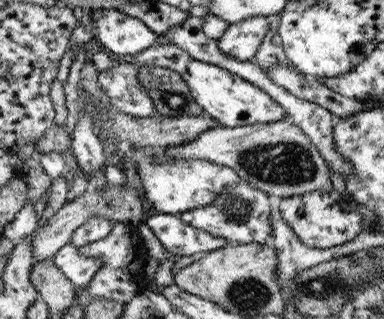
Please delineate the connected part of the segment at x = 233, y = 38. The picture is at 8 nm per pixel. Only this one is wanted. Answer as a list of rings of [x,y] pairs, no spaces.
[[[250,16],[229,28],[218,40],[220,51],[237,60],[253,60],[270,25],[270,16]]]

